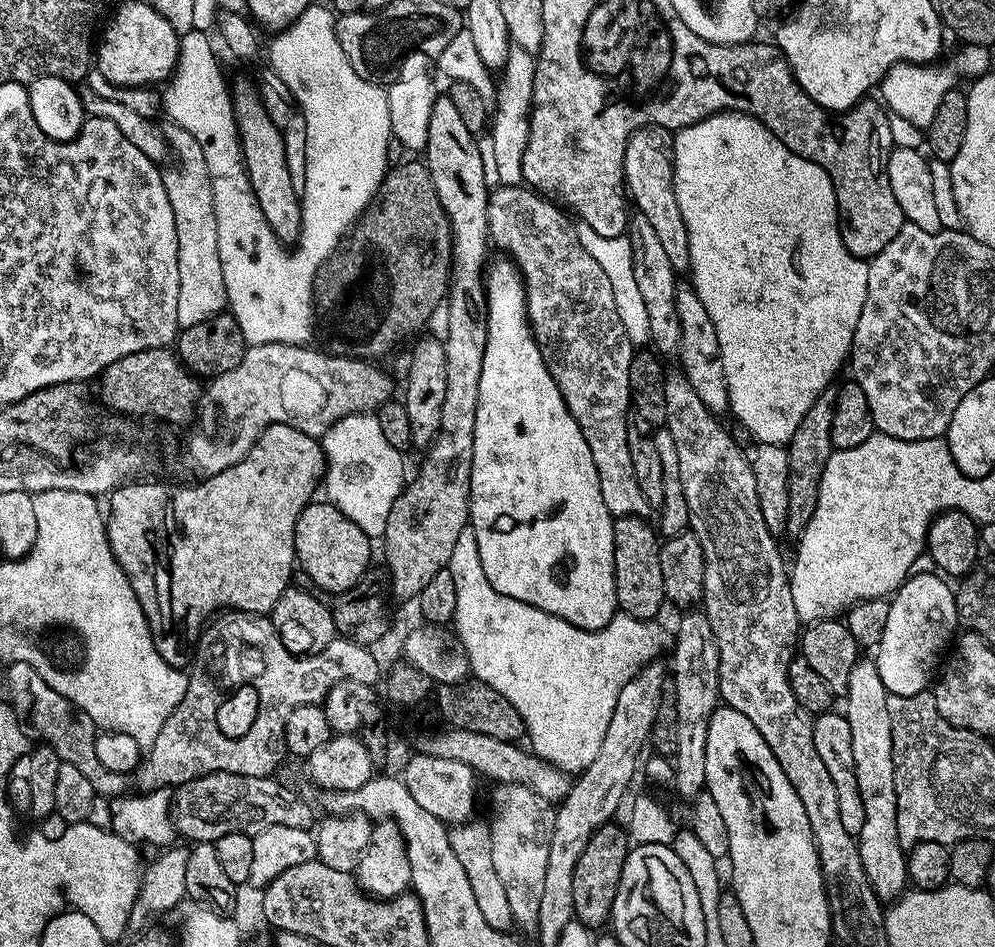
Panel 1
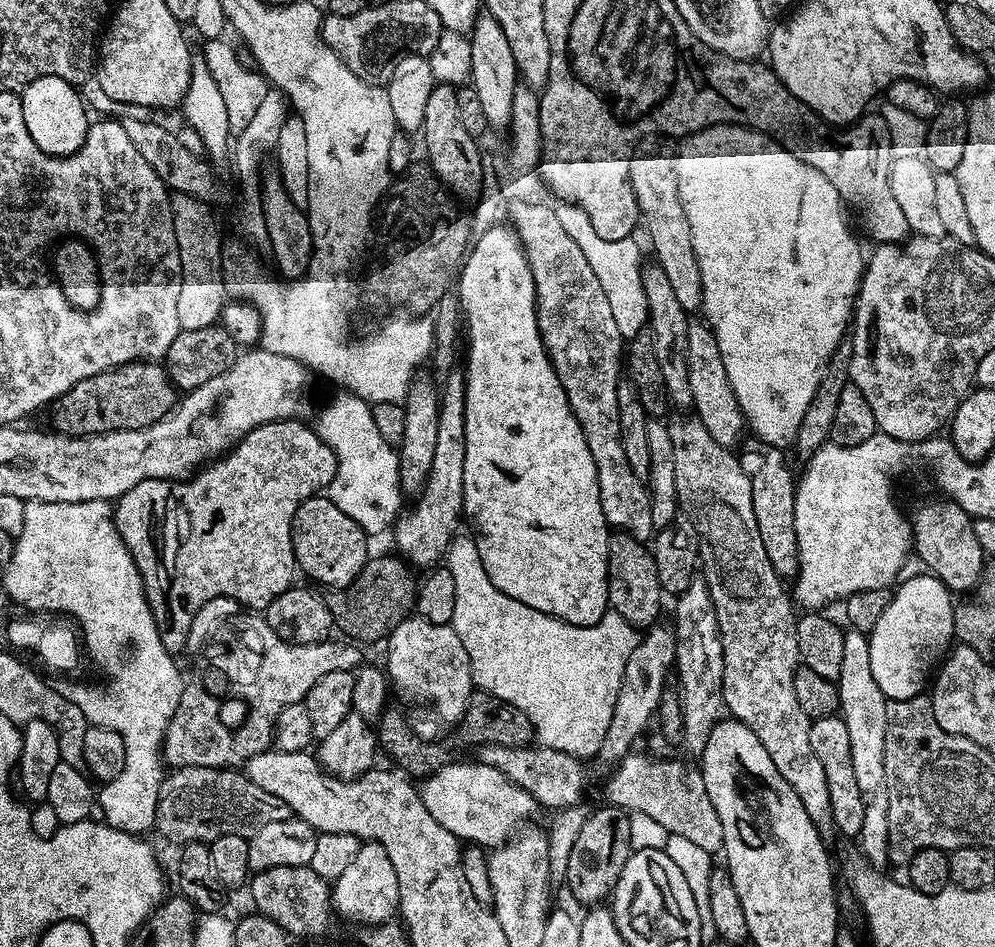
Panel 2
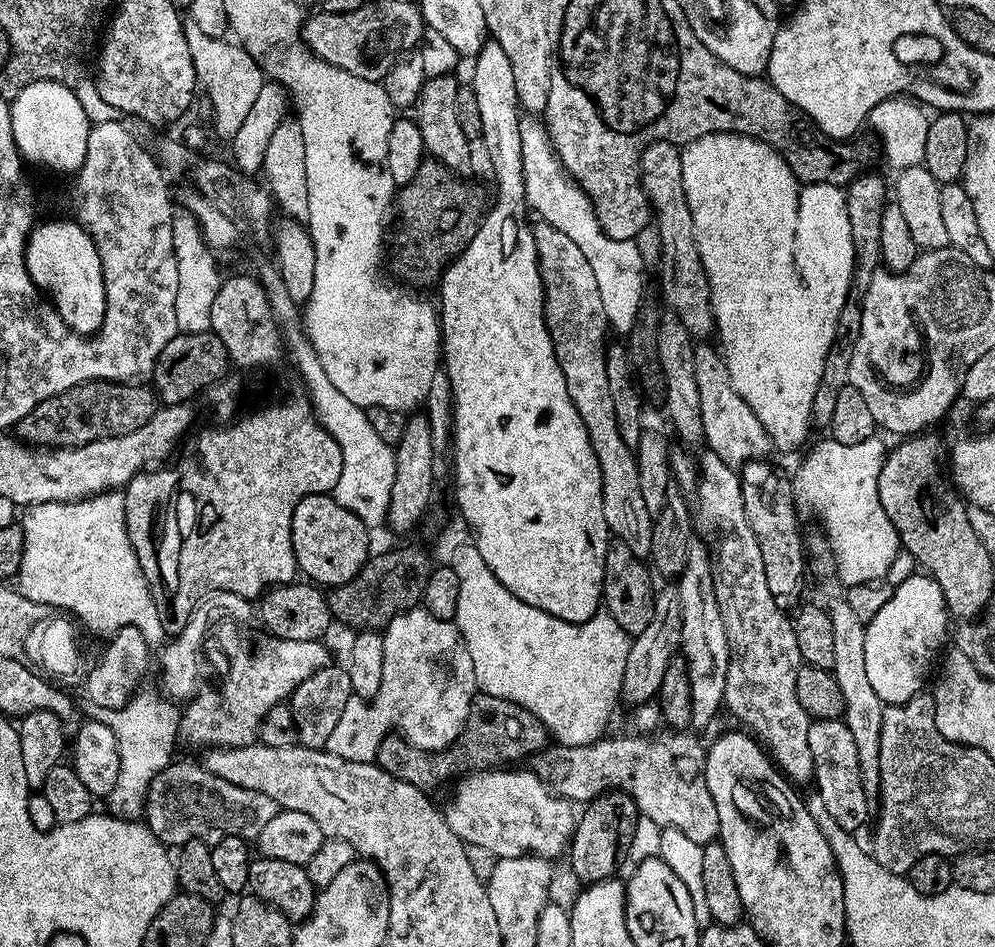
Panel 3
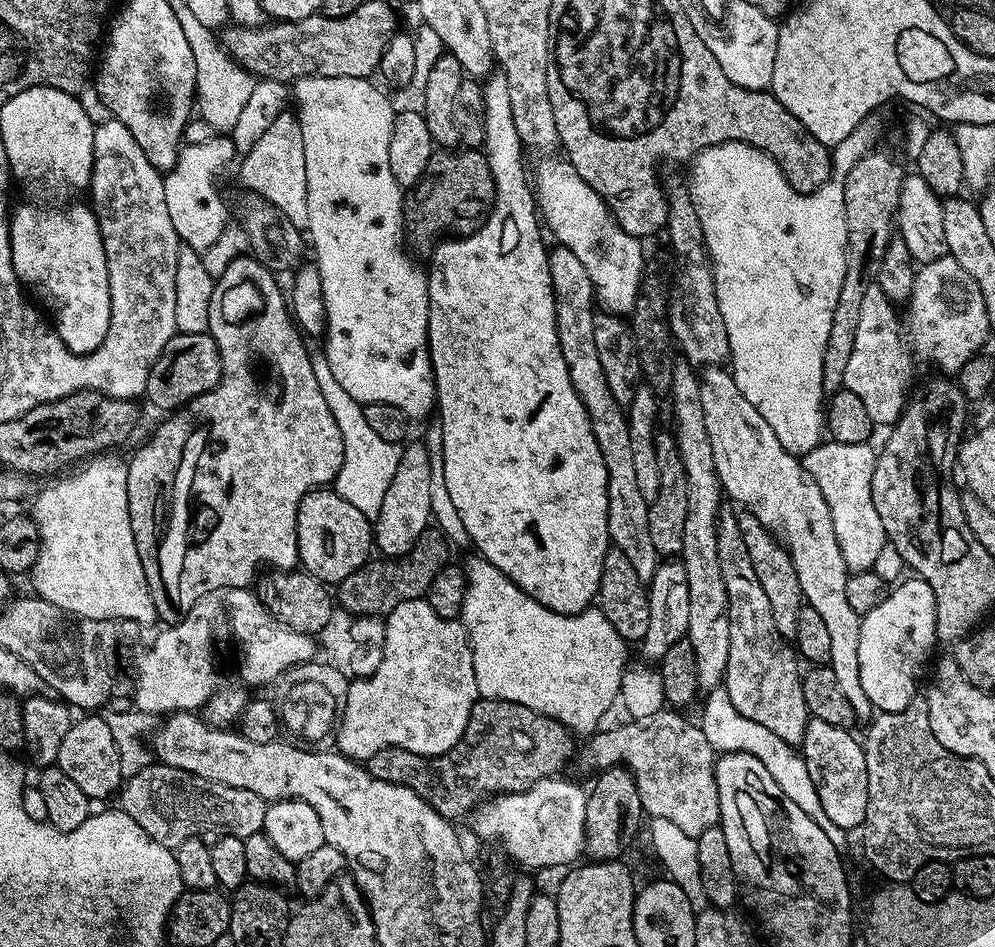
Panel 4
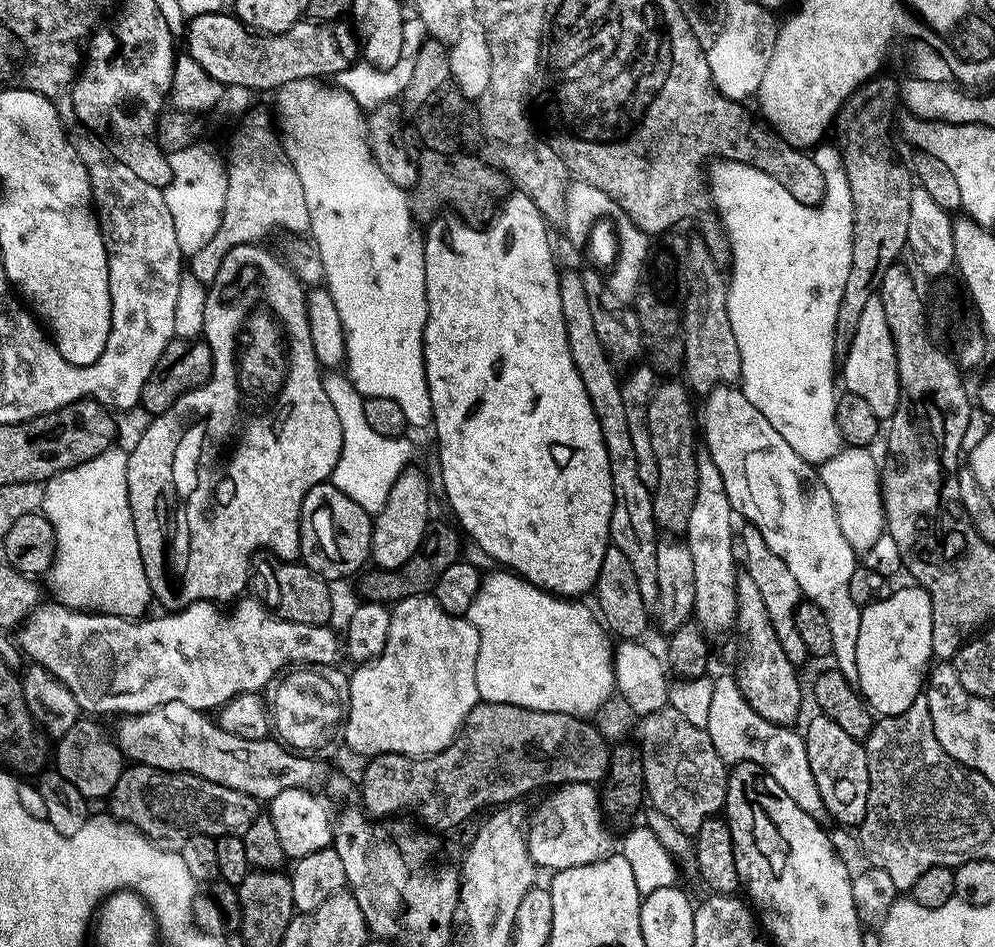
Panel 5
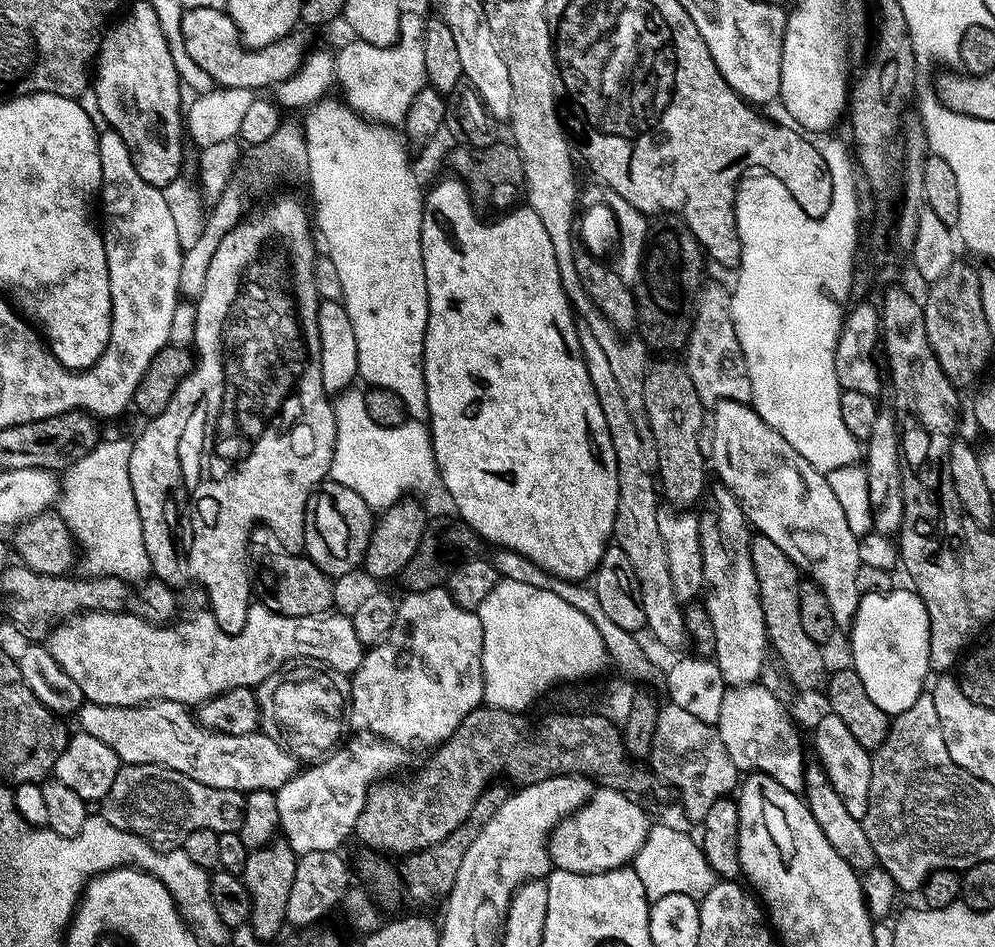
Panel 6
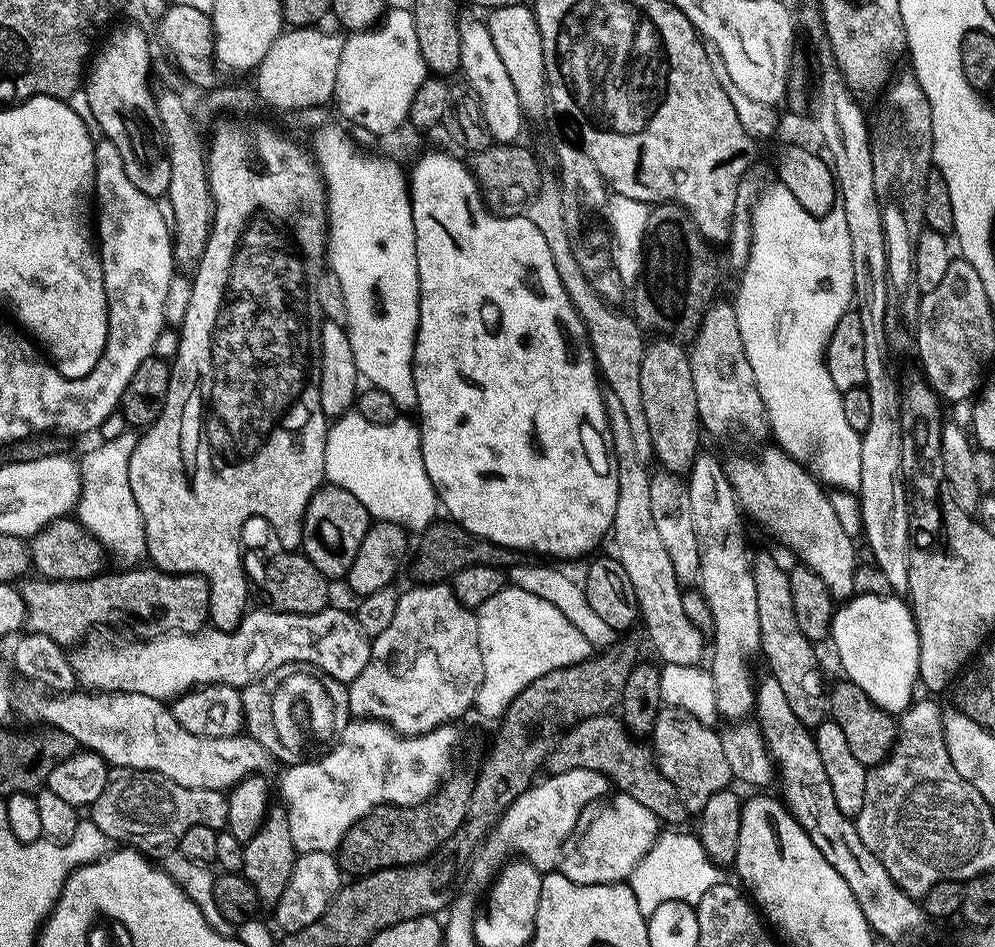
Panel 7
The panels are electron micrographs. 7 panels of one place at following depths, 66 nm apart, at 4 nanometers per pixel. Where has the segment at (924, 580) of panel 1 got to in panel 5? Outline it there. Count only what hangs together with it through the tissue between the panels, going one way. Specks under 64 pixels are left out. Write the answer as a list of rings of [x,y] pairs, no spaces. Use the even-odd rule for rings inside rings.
[[[911,587],[889,591],[860,613],[862,626],[858,629],[858,678],[855,683],[877,717],[897,716],[902,710],[910,710],[912,703],[921,699],[934,660],[932,599],[924,588]]]

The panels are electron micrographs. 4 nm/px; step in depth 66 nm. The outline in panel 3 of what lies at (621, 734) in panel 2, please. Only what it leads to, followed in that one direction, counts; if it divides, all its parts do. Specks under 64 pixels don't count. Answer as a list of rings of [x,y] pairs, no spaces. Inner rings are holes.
[[[657,587],[654,592],[654,614],[642,634],[632,637],[630,654],[626,654],[626,674],[622,678],[620,695],[623,703],[639,706],[657,699],[666,666],[677,659],[682,642],[682,606],[678,598],[678,587]]]

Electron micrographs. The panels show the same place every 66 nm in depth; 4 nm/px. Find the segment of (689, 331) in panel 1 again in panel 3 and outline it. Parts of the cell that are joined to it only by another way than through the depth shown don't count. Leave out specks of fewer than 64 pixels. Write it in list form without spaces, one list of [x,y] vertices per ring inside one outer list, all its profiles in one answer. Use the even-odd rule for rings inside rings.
[[[697,347],[694,358],[694,378],[698,381],[698,395],[702,401],[703,443],[708,444],[710,451],[718,454],[722,462],[733,466],[743,466],[748,460],[767,457],[772,439],[766,434],[762,422],[754,418],[754,410],[750,410],[738,390],[734,390],[723,355],[712,348]]]

